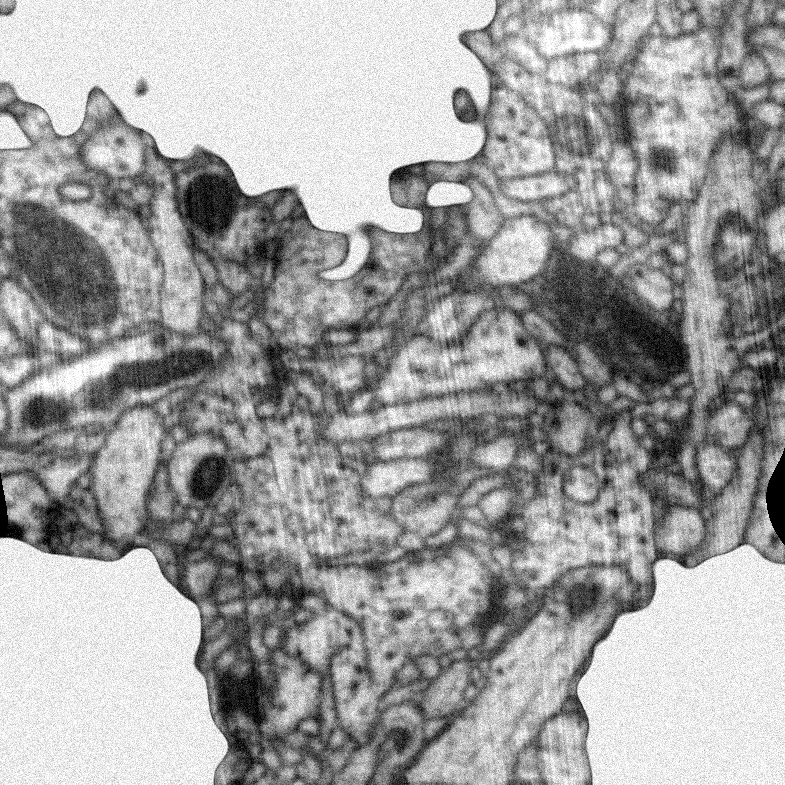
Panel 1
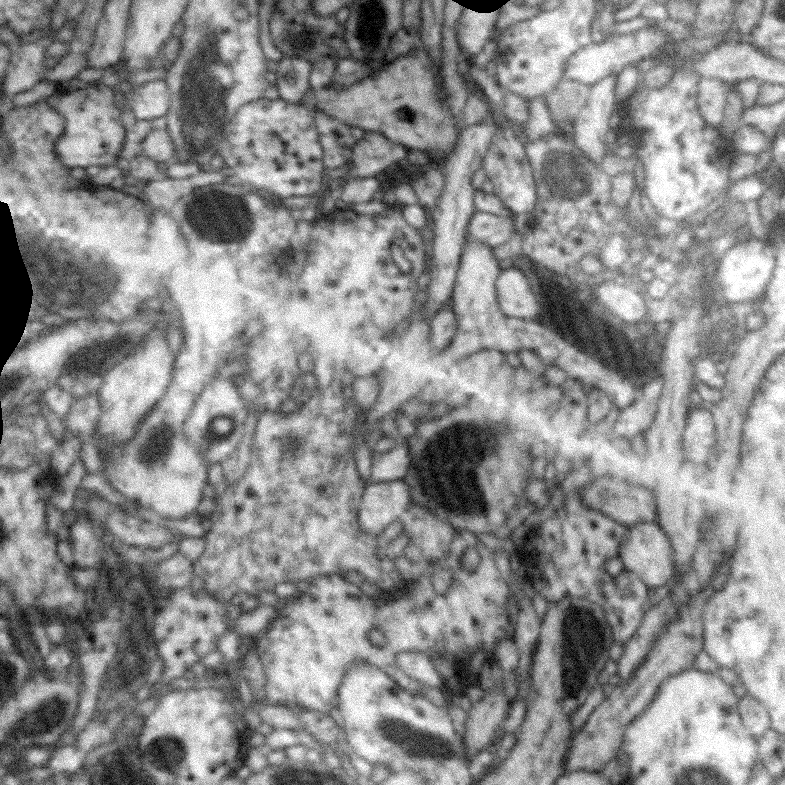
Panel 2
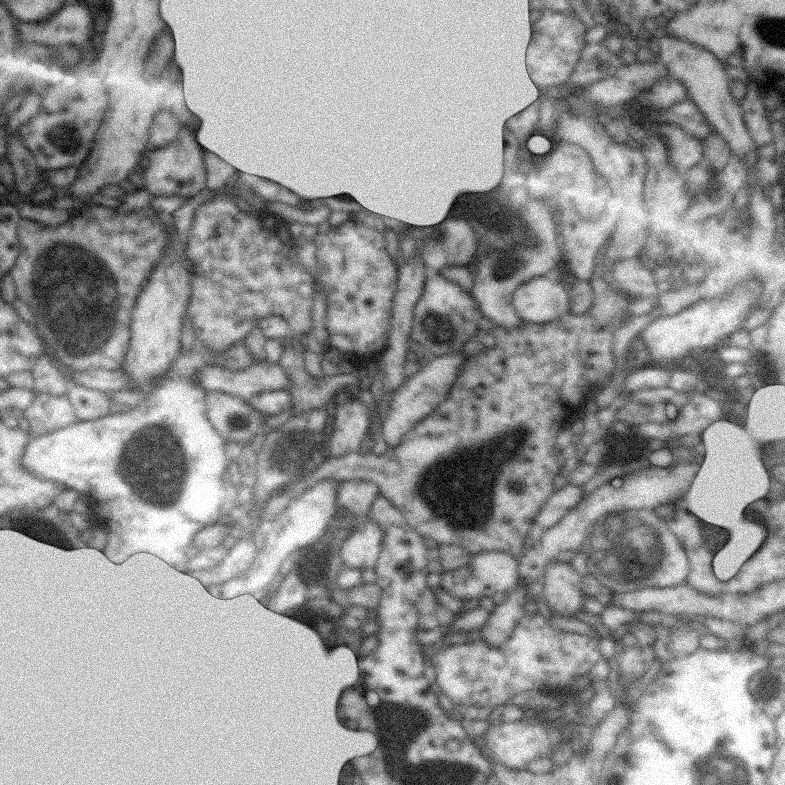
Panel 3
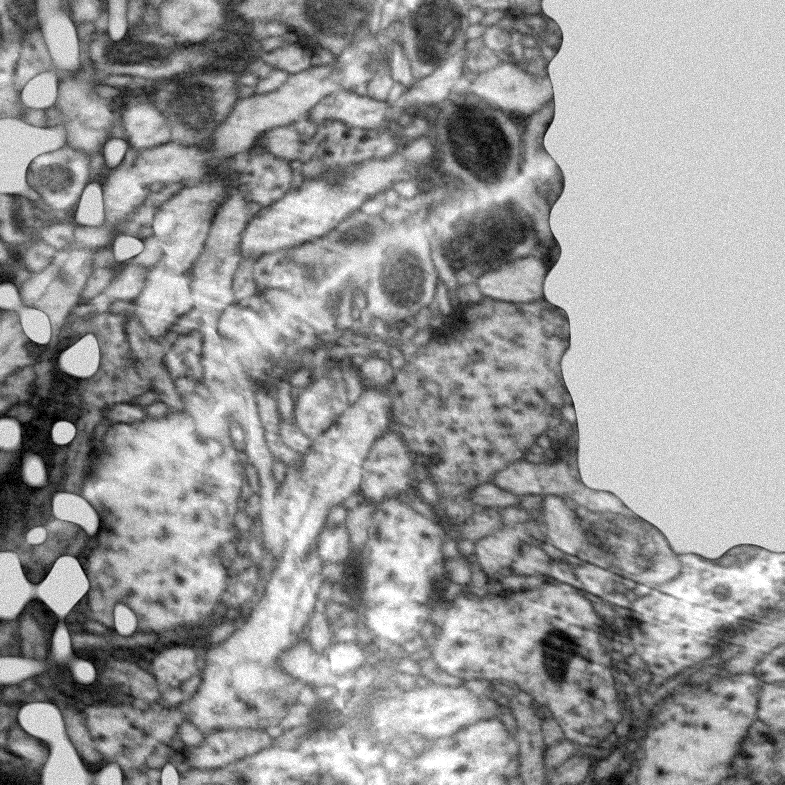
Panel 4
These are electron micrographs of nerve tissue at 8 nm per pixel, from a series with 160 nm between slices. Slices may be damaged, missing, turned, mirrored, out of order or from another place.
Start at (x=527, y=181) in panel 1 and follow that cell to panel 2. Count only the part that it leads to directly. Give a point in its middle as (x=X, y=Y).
(x=486, y=229)

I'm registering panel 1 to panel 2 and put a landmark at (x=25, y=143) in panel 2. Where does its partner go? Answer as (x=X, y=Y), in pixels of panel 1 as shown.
(x=39, y=149)

